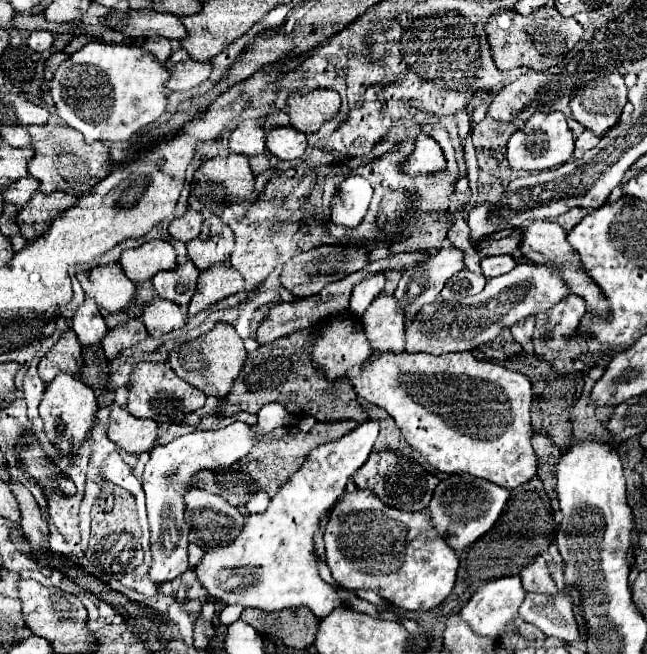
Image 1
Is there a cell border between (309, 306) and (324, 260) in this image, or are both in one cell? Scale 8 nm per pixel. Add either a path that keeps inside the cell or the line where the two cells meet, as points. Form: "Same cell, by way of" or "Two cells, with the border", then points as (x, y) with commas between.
Two cells, with the border (298, 298), (317, 295), (326, 285), (335, 283), (340, 279), (345, 279), (348, 275), (359, 271)

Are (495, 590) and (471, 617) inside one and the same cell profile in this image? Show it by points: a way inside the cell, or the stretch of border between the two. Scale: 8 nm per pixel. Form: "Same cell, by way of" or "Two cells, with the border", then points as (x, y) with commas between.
Same cell, by way of (483, 604)

